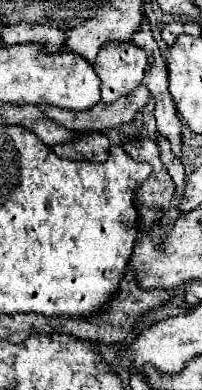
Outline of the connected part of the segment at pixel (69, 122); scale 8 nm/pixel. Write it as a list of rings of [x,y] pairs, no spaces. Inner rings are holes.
[[[139,86],[135,92],[121,96],[119,100],[111,104],[95,104],[89,110],[83,112],[73,112],[73,110],[63,110],[55,106],[41,106],[41,110],[55,120],[59,126],[73,130],[73,132],[91,132],[91,130],[109,130],[117,128],[121,124],[129,124],[135,114],[149,102],[151,94],[145,86]]]

